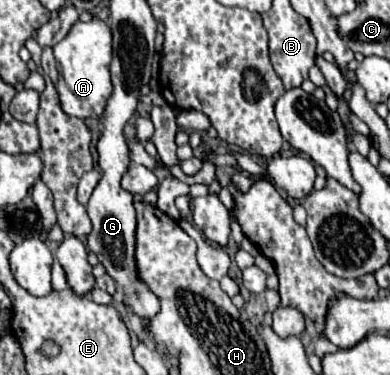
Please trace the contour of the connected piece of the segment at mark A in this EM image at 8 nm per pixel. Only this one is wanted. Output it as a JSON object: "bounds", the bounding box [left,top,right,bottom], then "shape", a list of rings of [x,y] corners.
{"bounds":[54,18,112,118],"shape":[[[92,18],[90,22],[76,22],[66,38],[54,46],[58,64],[58,96],[64,112],[76,118],[98,118],[104,112],[108,94],[112,94],[110,60],[112,60],[112,32],[106,22]]]}

